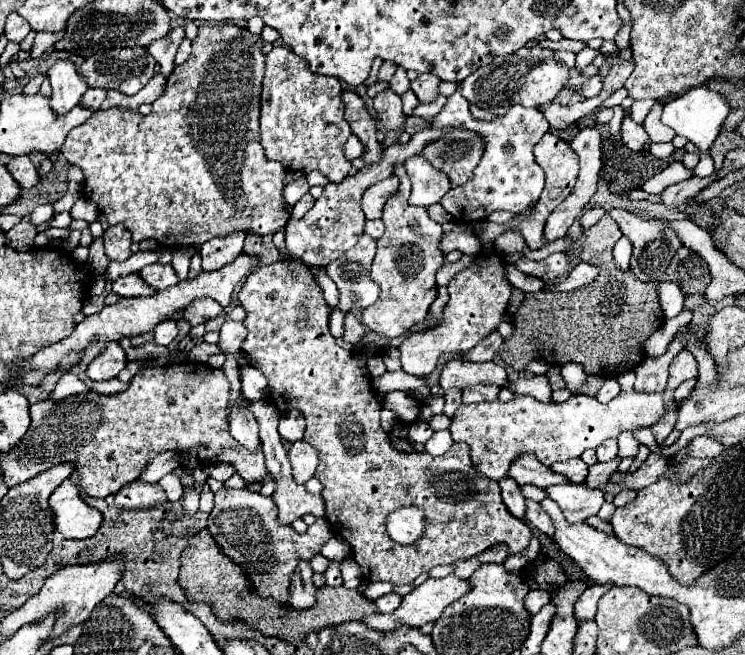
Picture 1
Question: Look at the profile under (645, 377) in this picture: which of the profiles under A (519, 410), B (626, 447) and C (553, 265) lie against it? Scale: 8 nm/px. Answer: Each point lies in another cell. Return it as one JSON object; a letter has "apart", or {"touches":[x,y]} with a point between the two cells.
{"A":{"touches":[637,390]},"B":"apart","C":"apart"}

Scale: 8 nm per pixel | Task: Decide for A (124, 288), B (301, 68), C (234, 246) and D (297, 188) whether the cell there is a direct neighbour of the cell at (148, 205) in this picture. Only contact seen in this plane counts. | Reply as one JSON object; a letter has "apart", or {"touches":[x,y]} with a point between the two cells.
{"A":"apart","B":{"touches":[259,121]},"C":{"touches":[222,235]},"D":{"touches":[284,197]}}

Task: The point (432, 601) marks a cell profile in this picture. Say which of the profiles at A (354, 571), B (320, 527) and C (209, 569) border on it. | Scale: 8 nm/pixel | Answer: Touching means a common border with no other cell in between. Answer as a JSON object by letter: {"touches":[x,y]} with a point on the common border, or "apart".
{"A":"apart","B":"apart","C":{"touches":[367,615]}}

